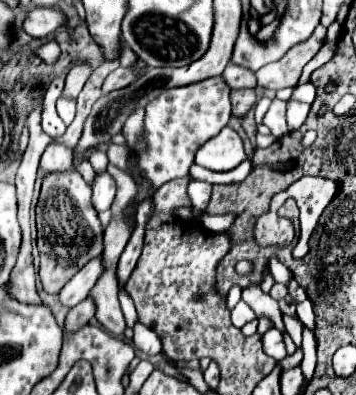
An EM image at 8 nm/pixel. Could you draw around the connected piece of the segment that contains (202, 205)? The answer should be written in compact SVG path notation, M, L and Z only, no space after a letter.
M193 180L189 184L189 198L193 202L193 208L197 208L199 212L205 212L209 198L211 198L211 184L201 182L201 180Z

